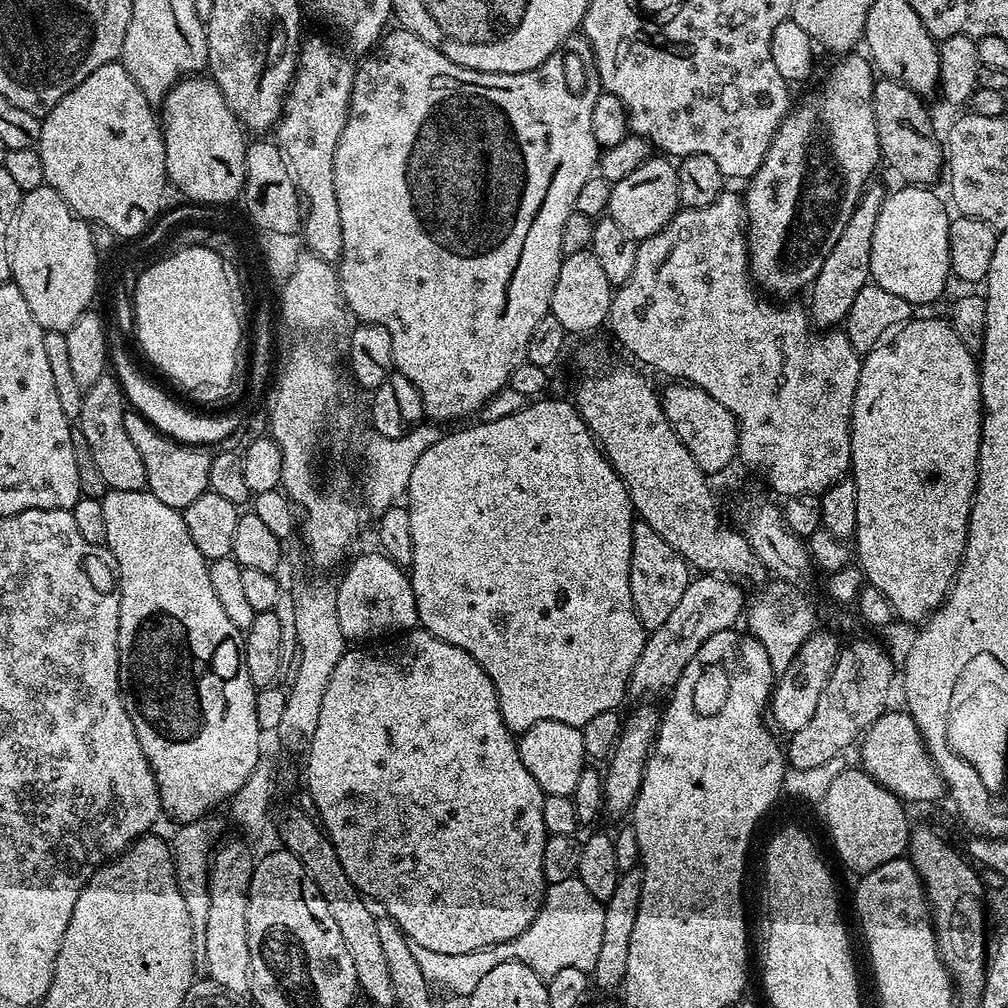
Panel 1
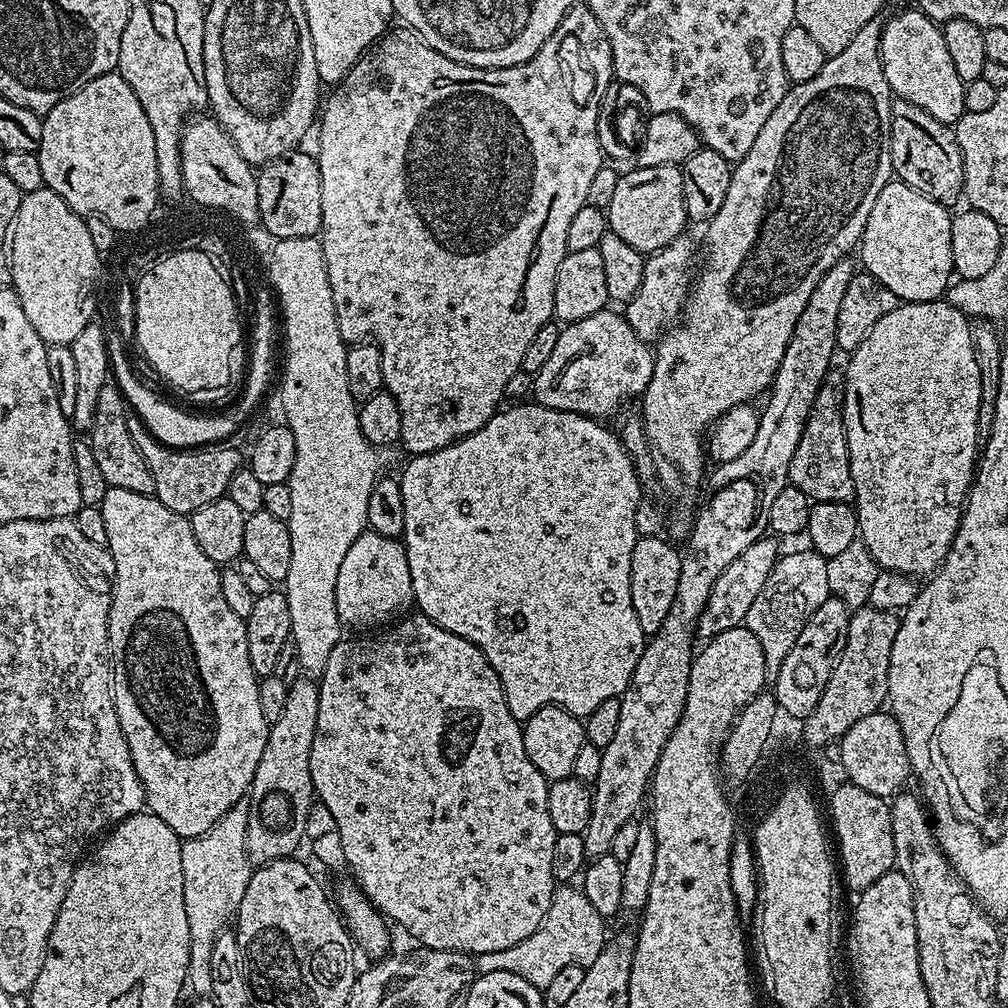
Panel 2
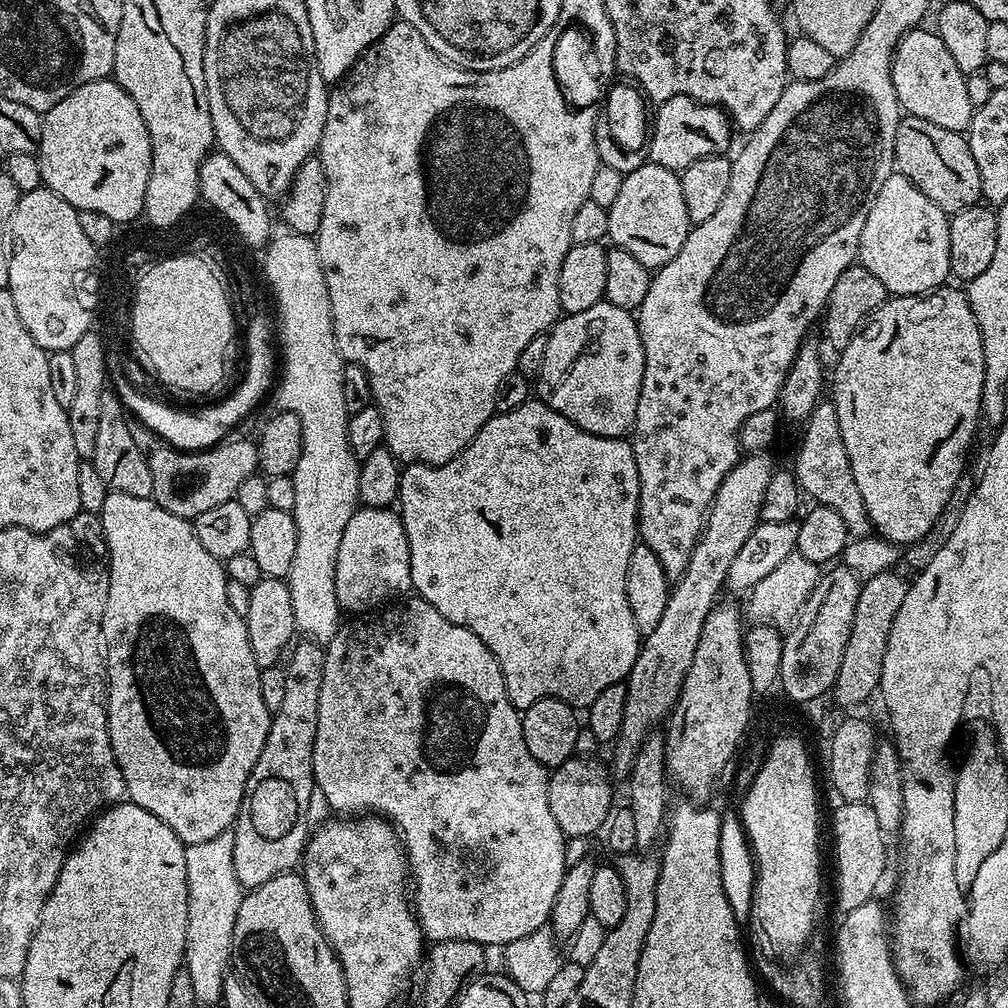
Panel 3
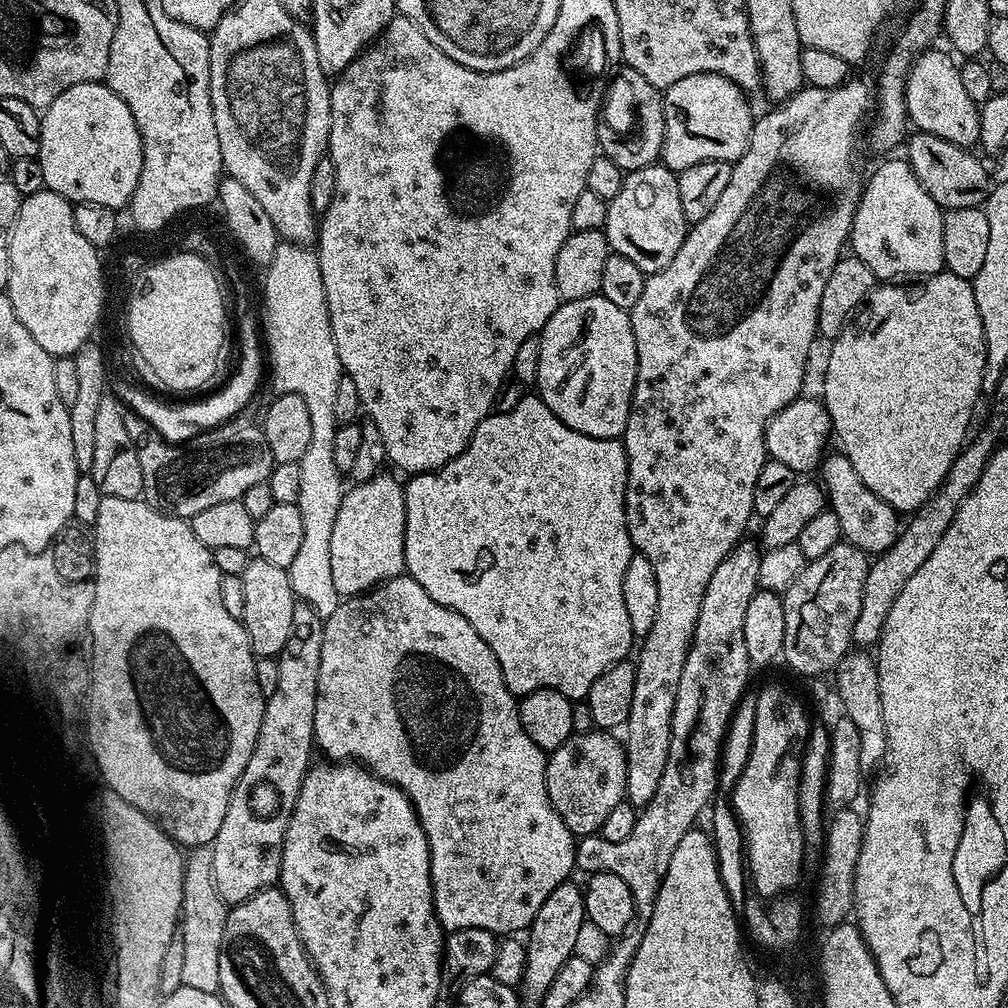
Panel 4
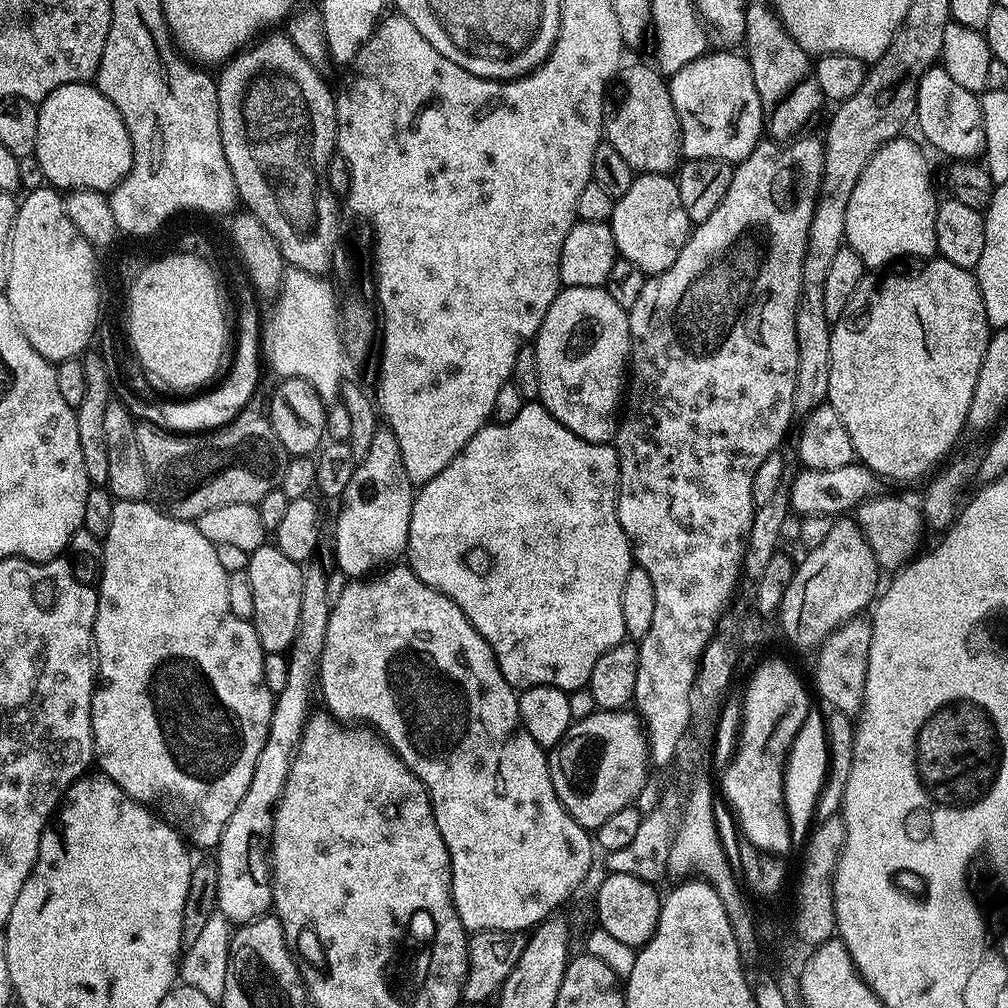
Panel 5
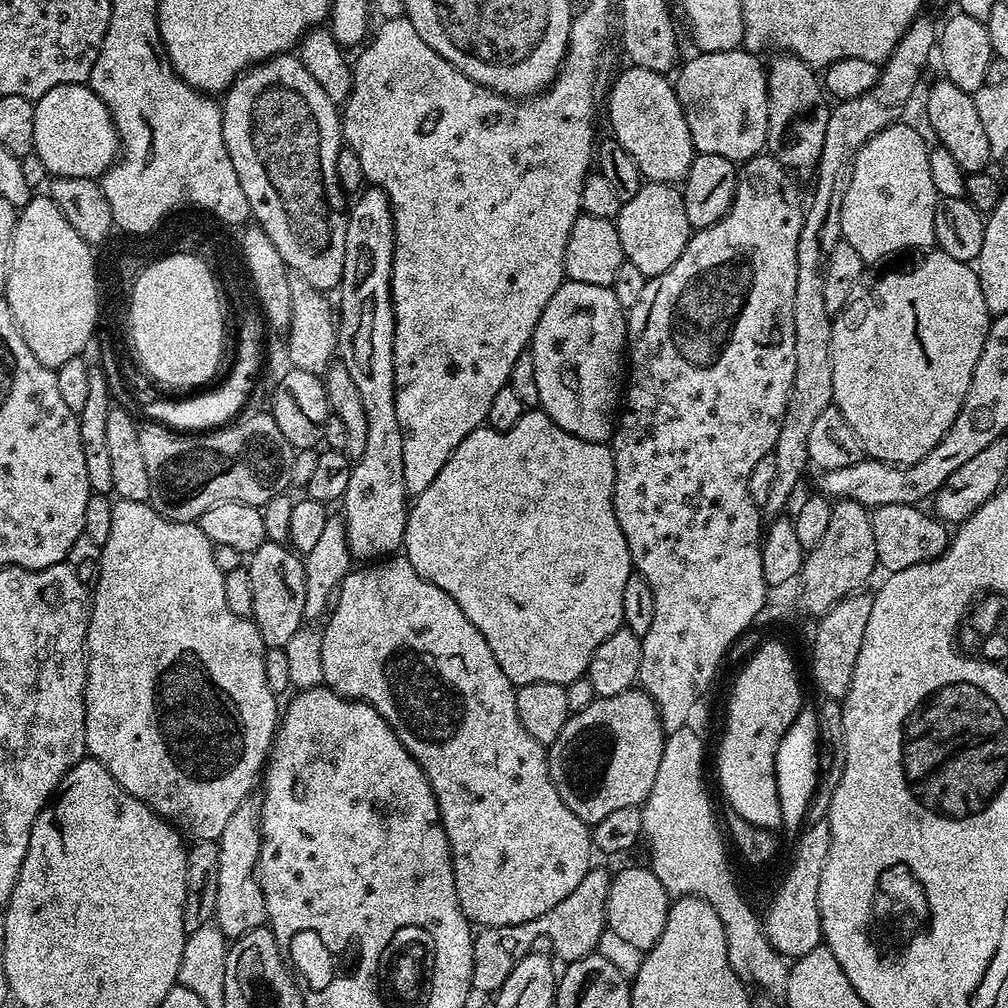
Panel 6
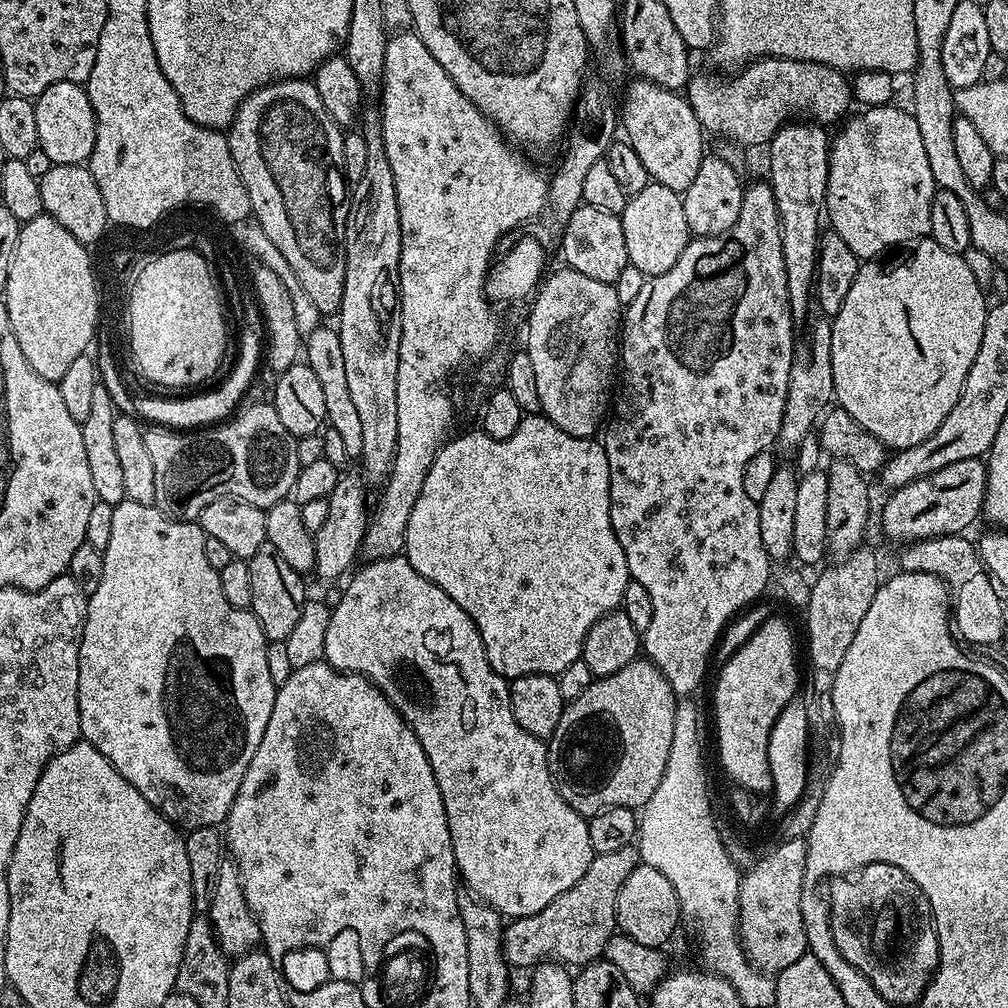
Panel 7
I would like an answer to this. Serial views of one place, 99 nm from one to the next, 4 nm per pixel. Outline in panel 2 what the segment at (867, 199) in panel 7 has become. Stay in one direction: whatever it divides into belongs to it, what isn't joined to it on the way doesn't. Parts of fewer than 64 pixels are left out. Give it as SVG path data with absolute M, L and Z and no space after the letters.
M893 179L878 194L874 202L874 210L870 210L870 218L864 227L864 234L860 238L858 253L859 263L863 271L870 273L882 286L890 286L894 290L897 301L926 302L939 300L947 293L950 281L953 279L952 255L950 254L950 226L952 216L949 209L938 201L923 196L918 190L906 186L898 179Z

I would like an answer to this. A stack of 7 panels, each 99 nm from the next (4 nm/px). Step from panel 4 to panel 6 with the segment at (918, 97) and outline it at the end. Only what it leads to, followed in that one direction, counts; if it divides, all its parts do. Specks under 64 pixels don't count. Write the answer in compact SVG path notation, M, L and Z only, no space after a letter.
M946 78L940 81L928 92L928 101L924 108L928 111L928 124L932 132L937 136L939 147L950 150L954 162L959 166L960 171L965 174L983 172L993 163L989 139L986 138L985 127L978 116L978 107L975 106L973 93L954 86Z

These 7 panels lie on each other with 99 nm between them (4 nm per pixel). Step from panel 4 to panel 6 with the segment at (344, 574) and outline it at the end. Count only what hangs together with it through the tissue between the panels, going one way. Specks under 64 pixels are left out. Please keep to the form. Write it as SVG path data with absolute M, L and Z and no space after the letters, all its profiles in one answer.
M368 186L363 189L351 201L346 215L346 258L342 266L342 278L338 295L340 295L340 304L338 300L338 323L336 325L336 346L338 349L339 363L350 370L350 379L354 381L354 386L358 389L359 396L362 397L362 406L366 409L366 447L362 449L362 458L354 461L350 482L346 485L346 494L342 501L342 519L346 526L346 538L348 539L348 549L352 552L353 561L356 562L376 562L381 558L388 558L393 555L403 545L404 531L408 521L408 509L410 507L410 497L406 490L406 482L402 478L402 426L398 426L398 410L396 409L396 387L394 386L394 314L392 313L392 258L394 256L394 226L392 221L392 204L388 201L388 196L378 187Z

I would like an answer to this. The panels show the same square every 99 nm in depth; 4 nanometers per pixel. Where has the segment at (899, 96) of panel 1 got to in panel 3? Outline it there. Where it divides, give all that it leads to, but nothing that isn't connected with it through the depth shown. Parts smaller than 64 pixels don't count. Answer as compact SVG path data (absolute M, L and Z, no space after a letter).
M905 115L894 138L894 154L895 171L918 186L918 190L922 190L922 194L926 194L926 198L930 198L930 202L934 202L934 206L938 206L945 214L961 212L981 203L982 178L978 174L974 154L970 154L967 135L954 130L942 130L942 126L926 122L926 118Z

